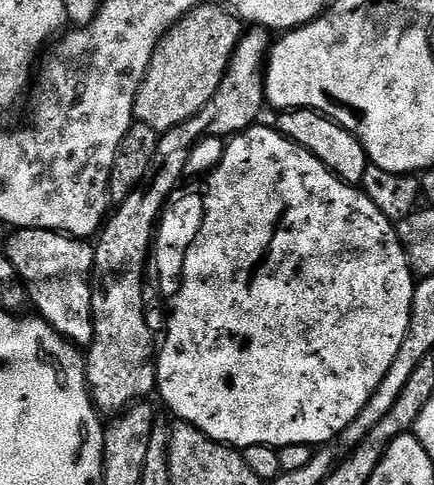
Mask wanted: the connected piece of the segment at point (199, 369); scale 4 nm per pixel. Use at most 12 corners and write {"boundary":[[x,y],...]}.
{"boundary":[[274,126],[210,172],[157,395],[229,447],[327,445],[417,279]]}

